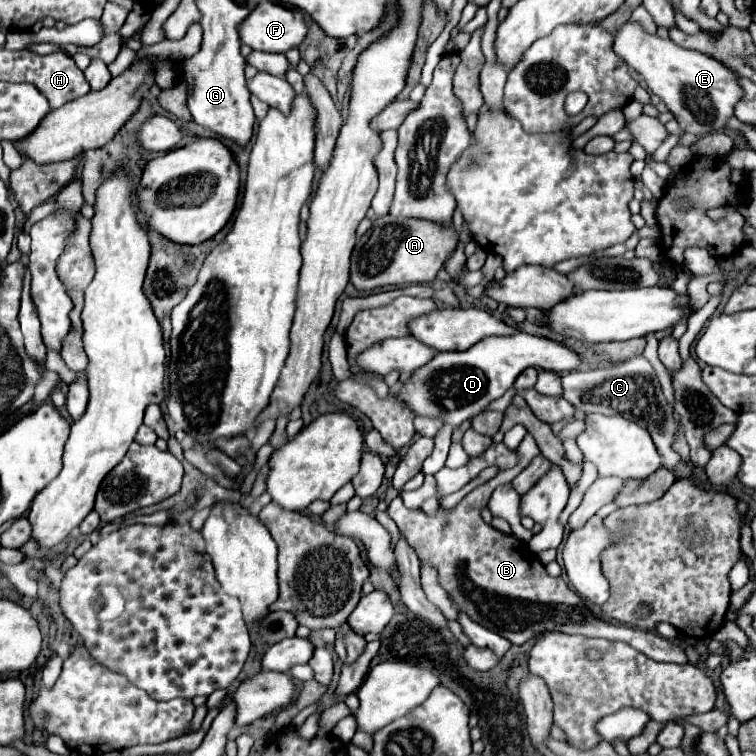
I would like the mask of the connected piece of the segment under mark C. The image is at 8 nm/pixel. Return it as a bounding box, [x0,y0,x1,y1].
[562,357,680,469]

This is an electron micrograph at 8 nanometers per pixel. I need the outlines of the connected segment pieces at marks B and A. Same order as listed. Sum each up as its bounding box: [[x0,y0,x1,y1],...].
[[386,433,688,665],[350,217,458,291]]

